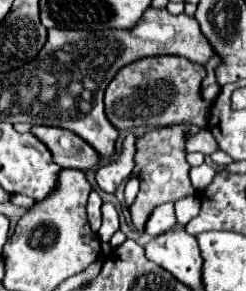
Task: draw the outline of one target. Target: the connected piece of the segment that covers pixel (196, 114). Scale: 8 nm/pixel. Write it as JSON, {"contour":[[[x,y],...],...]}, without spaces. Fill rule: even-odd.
{"contour":[[[159,55],[145,57],[125,65],[105,89],[105,115],[119,131],[129,131],[137,125],[175,125],[179,121],[207,125],[207,113],[211,105],[201,99],[199,87],[205,77],[203,65],[197,65],[185,57]]]}

